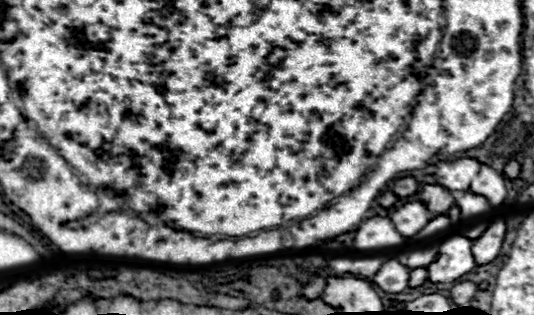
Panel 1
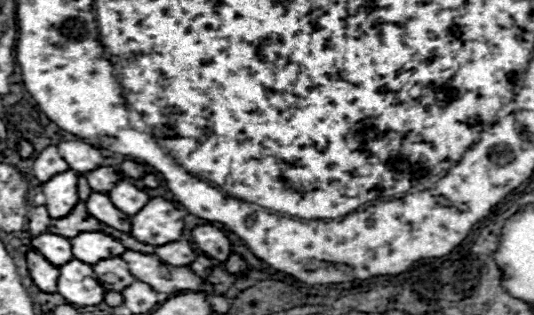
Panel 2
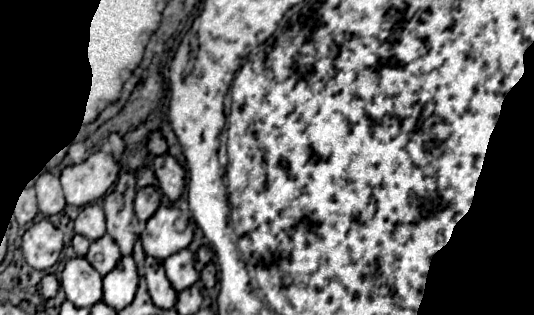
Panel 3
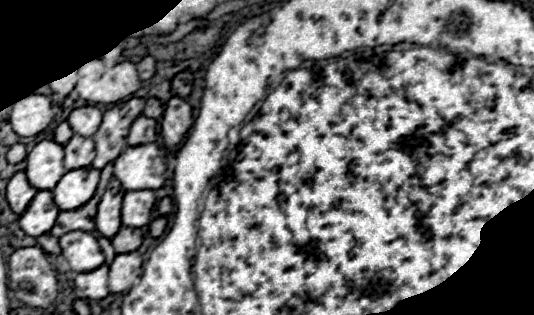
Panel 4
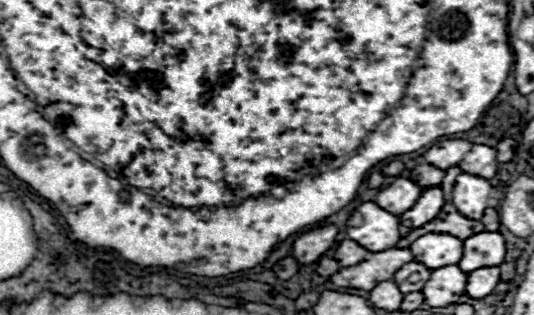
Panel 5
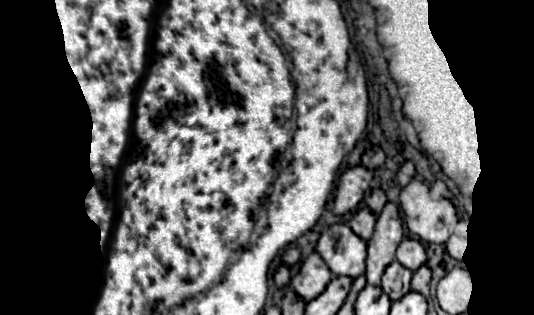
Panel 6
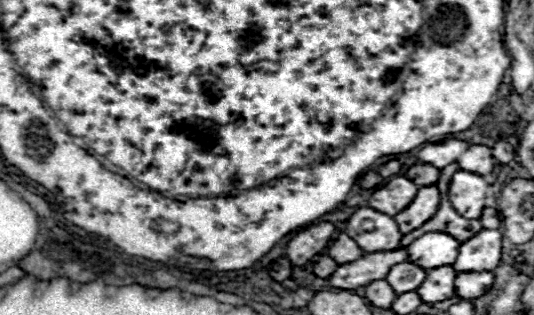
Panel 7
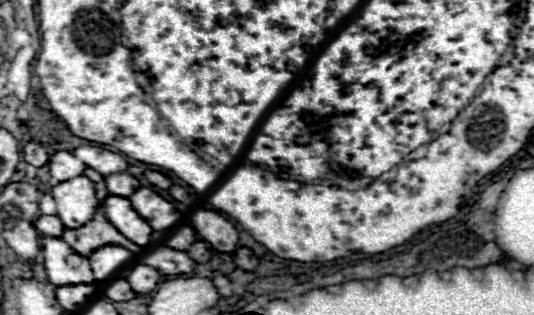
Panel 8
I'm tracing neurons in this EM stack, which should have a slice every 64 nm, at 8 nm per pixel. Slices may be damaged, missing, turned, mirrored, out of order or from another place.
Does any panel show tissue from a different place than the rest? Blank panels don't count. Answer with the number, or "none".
none

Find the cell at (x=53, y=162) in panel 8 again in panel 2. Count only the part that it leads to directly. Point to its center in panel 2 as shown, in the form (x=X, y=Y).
(x=47, y=163)

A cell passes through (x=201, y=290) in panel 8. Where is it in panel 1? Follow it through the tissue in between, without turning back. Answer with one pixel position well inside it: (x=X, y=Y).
(x=360, y=305)

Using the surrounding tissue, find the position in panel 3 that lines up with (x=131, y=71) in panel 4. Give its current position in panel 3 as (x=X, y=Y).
(x=105, y=154)

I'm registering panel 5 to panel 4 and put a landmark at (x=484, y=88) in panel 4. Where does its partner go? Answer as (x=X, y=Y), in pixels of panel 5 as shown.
(x=52, y=82)

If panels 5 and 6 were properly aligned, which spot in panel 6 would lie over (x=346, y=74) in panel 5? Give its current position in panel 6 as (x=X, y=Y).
(x=172, y=239)

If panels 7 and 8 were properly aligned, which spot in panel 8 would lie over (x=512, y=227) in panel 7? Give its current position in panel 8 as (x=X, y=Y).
(x=29, y=235)

